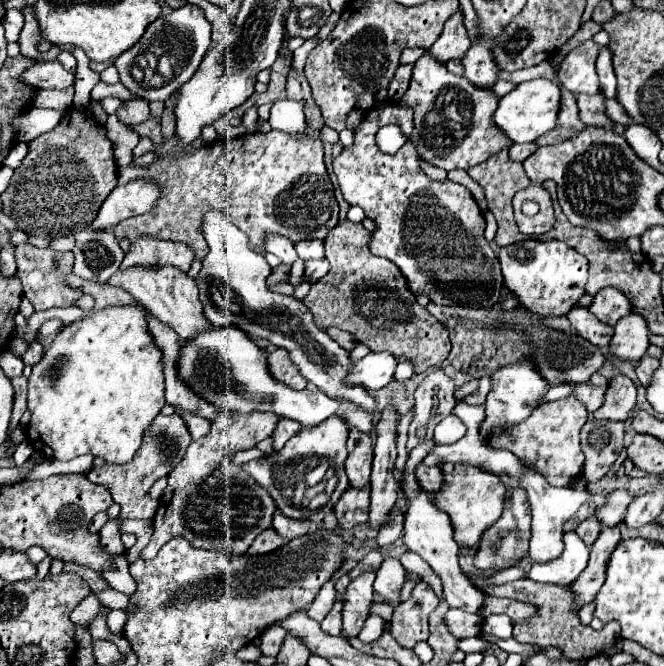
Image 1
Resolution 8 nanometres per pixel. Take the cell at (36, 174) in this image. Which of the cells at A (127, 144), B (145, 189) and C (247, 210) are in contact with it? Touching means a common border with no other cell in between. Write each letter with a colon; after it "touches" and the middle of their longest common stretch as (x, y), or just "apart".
A: touches (112, 145)
B: touches (100, 206)
C: touches (117, 175)

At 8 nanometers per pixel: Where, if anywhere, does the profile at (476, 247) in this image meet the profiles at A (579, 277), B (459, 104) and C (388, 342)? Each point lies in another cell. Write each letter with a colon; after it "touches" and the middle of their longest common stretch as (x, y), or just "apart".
A: touches (500, 272)
B: touches (412, 128)
C: touches (392, 263)

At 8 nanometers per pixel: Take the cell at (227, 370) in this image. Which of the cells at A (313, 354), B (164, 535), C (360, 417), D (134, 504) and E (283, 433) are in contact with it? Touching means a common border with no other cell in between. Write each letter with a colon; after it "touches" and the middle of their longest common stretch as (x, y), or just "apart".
A: touches (238, 329)
B: touches (251, 411)
C: touches (343, 405)
D: apart
E: touches (293, 419)

